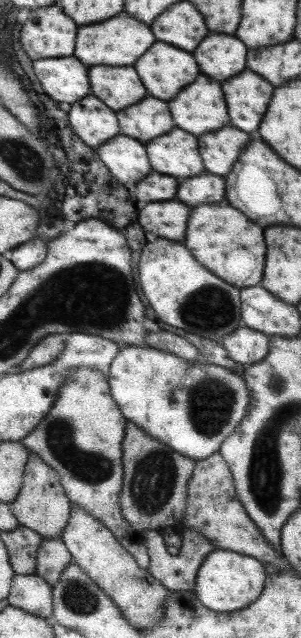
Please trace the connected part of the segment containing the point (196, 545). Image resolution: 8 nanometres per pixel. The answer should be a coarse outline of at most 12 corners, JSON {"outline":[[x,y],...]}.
{"outline":[[142,530],[148,571],[172,591],[194,592],[199,567],[216,547],[181,530],[178,555],[162,533]]}

